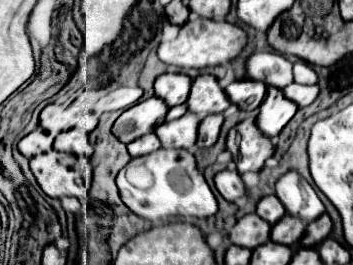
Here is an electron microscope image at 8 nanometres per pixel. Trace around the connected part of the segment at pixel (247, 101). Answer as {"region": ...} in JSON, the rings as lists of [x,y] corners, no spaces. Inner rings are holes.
{"region":[[[253,79],[233,81],[225,89],[227,97],[231,99],[231,103],[235,103],[243,111],[257,109],[261,105],[263,97],[265,97],[265,91],[267,91],[267,85],[263,85],[261,81],[253,81]]]}

